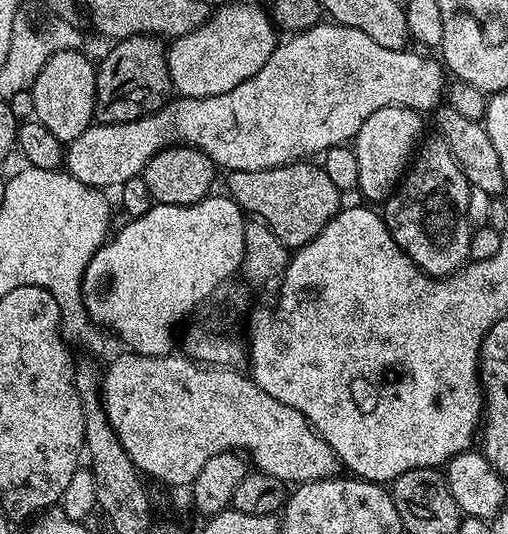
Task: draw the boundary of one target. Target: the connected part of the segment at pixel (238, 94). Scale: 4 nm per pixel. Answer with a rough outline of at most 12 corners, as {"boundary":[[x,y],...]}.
{"boundary":[[333,22],[228,94],[91,123],[65,171],[110,190],[156,153],[259,172],[443,103],[437,59]]}

